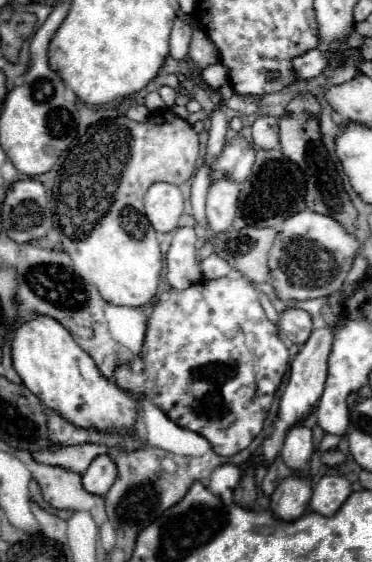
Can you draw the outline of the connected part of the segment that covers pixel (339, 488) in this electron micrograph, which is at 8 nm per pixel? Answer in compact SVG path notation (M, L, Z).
M323 476L313 486L309 508L323 516L333 516L339 506L349 498L351 484L343 476Z

